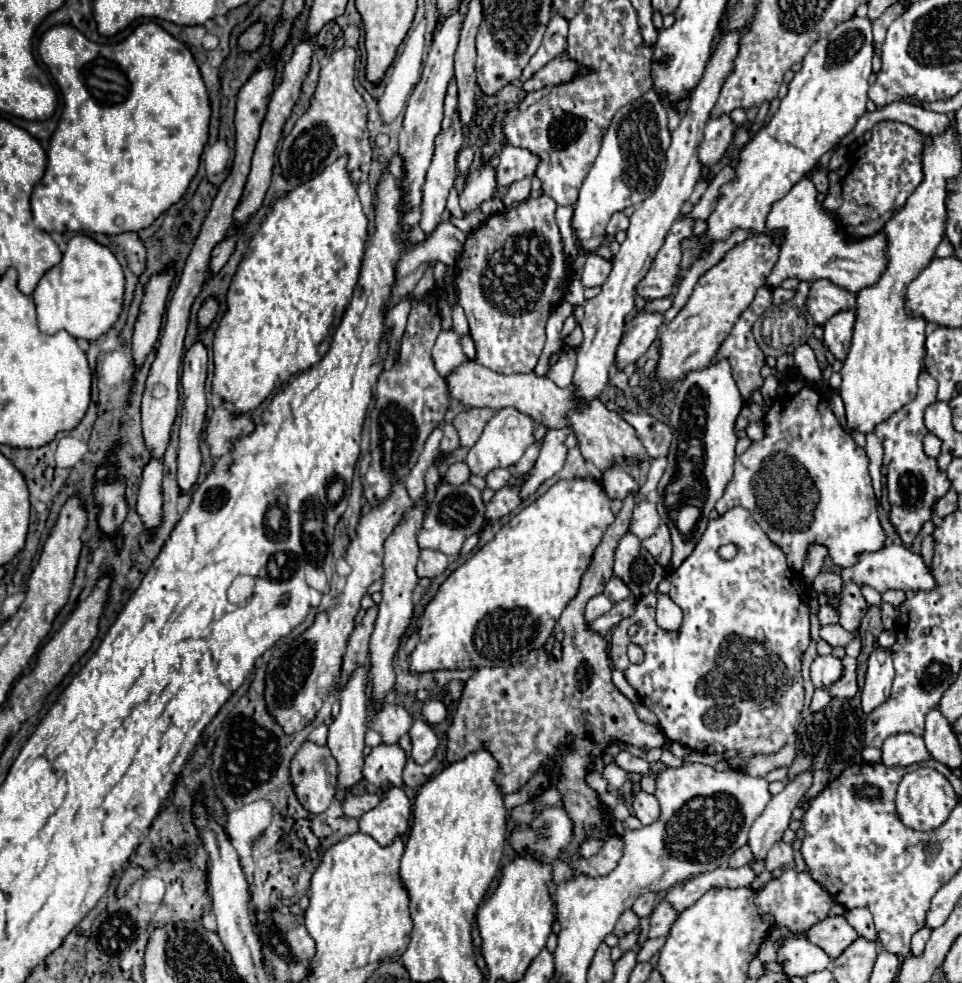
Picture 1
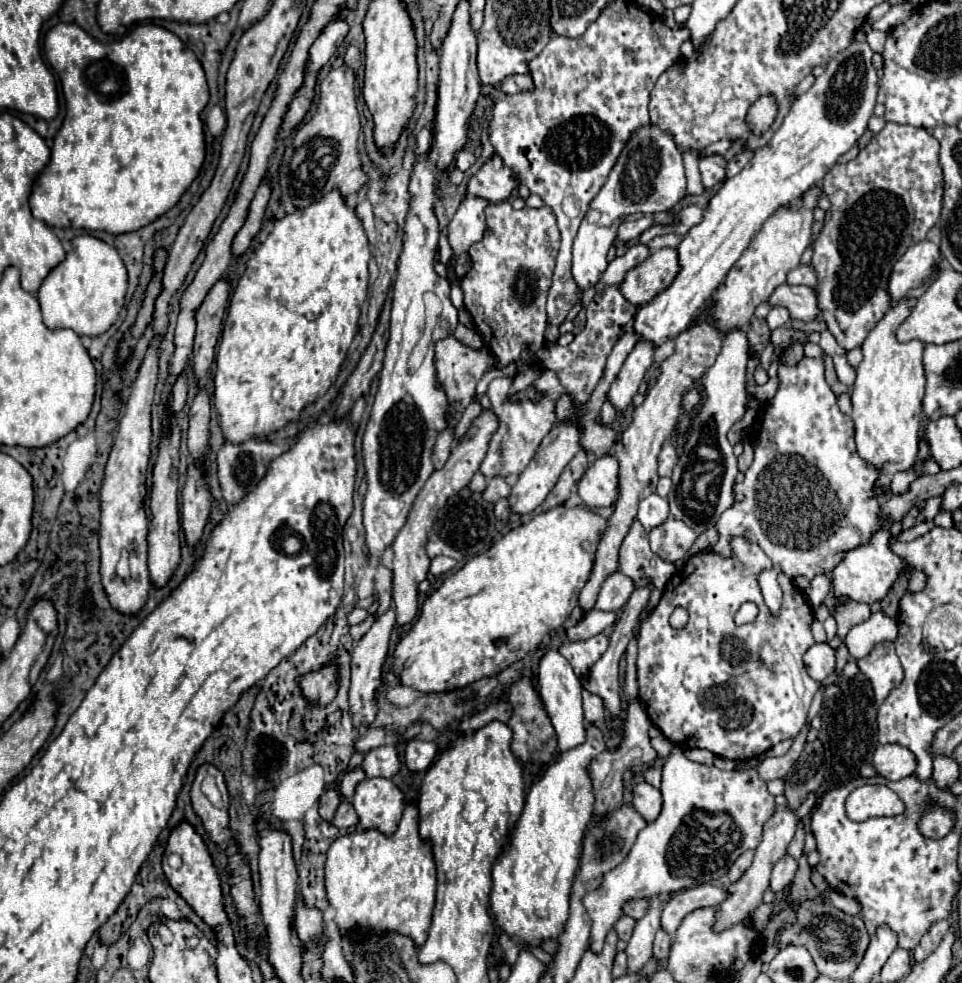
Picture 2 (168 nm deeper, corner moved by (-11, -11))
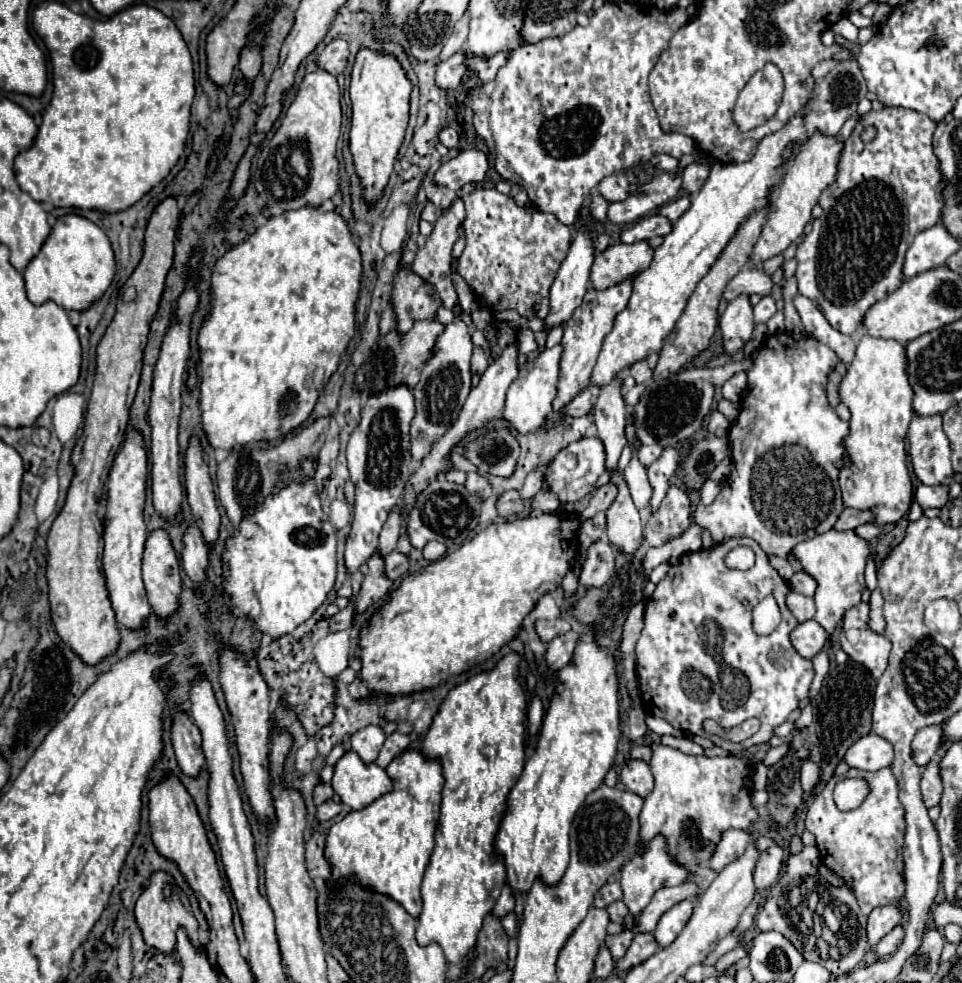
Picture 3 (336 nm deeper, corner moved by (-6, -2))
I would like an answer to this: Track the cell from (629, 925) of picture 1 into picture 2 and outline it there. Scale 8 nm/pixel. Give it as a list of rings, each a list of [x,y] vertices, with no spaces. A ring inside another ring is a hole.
[[[624,915],[618,923],[616,923],[616,933],[618,933],[618,937],[622,939],[622,941],[628,941],[630,937],[632,937],[632,931],[634,931],[634,925],[636,925],[636,921],[634,919],[630,919],[628,915]]]

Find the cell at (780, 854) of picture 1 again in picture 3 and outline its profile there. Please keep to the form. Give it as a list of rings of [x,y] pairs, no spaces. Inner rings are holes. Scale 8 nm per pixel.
[[[771,846],[759,854],[753,870],[753,882],[757,890],[767,890],[769,886],[773,886],[773,882],[777,882],[777,878],[781,876],[783,862],[785,862],[785,852],[779,846]]]

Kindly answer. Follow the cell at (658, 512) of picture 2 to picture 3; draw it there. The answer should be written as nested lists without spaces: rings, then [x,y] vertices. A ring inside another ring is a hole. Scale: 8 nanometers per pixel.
[[[637,456],[631,458],[631,462],[627,464],[627,468],[623,470],[625,474],[625,482],[631,490],[631,498],[635,502],[635,506],[639,510],[647,510],[649,508],[649,494],[653,494],[647,474],[645,474],[645,466],[637,460]]]

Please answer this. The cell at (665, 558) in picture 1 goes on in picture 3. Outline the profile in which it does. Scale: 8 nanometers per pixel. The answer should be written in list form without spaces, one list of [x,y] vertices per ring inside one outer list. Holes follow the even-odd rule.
[[[673,484],[661,502],[657,514],[651,514],[645,522],[643,538],[649,546],[661,546],[667,540],[683,534],[691,524],[691,502],[685,490]]]

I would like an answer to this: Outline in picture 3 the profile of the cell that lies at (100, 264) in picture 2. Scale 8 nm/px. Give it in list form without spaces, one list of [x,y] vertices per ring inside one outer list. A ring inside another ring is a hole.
[[[65,214],[57,218],[51,234],[41,250],[23,270],[27,298],[33,304],[47,300],[57,302],[65,310],[83,310],[103,296],[115,276],[115,256],[105,232],[91,220],[79,214]]]

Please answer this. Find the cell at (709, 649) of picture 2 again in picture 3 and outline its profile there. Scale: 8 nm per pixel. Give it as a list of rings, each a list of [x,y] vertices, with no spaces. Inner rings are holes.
[[[731,538],[729,542],[717,544],[715,548],[683,554],[679,562],[671,566],[667,576],[657,584],[653,596],[645,604],[645,626],[641,630],[641,638],[637,640],[637,674],[645,712],[667,720],[671,726],[689,736],[705,736],[715,746],[731,752],[769,742],[773,738],[773,730],[781,726],[799,706],[799,700],[807,696],[815,676],[811,660],[799,656],[799,652],[791,646],[789,634],[793,626],[797,626],[797,620],[785,606],[787,592],[787,582],[777,574],[775,568],[771,568],[767,554],[751,538]],[[737,546],[749,546],[755,552],[755,564],[751,570],[731,570],[725,566],[727,552]],[[763,596],[775,596],[783,616],[777,630],[769,636],[755,634],[751,626],[751,610],[759,600],[763,600]],[[707,718],[719,722],[721,728],[733,728],[743,724],[747,718],[759,718],[761,728],[745,742],[733,744],[719,736],[707,734],[703,730],[703,720]]]

